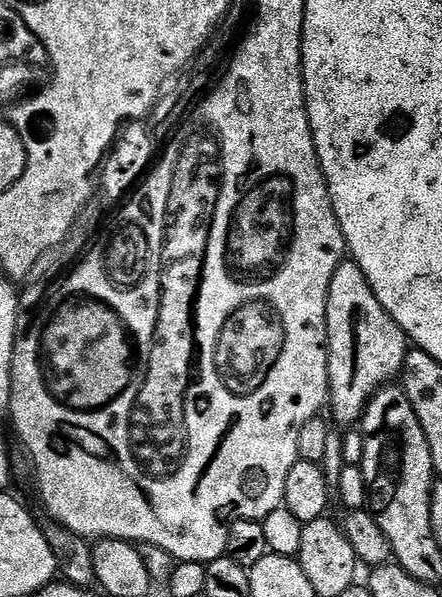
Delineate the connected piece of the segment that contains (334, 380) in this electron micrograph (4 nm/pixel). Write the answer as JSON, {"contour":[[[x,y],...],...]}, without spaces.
{"contour":[[[353,262],[338,265],[326,291],[326,350],[328,408],[338,416],[361,417],[367,401],[401,373],[406,360],[406,333],[382,309],[364,274]]]}

